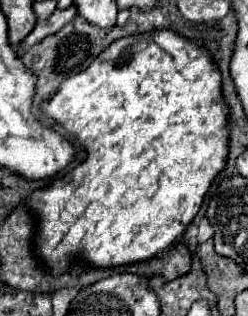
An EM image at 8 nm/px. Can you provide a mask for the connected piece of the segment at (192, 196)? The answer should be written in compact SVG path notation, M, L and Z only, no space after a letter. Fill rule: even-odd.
M163 28L163 30L153 30L153 32L147 32L147 34L133 34L133 36L127 36L127 38L121 38L121 40L115 40L111 46L107 46L107 50L103 50L103 54L99 54L97 58L95 58L95 62L87 68L87 70L83 70L83 72L79 72L79 74L75 74L75 76L71 76L71 78L67 78L65 82L63 82L63 86L49 98L49 100L45 100L43 104L41 104L41 110L47 114L47 116L51 116L51 118L55 118L59 124L63 124L69 132L73 132L77 138L79 138L79 142L89 150L89 154L87 154L87 160L83 162L83 164L79 164L73 172L69 172L67 176L63 176L63 178L59 178L59 180L55 180L51 186L47 186L47 188L43 188L43 190L35 190L27 200L25 200L25 204L37 214L37 232L35 232L35 252L45 260L45 264L47 264L47 268L51 270L51 274L53 276L59 276L59 274L63 274L63 272L71 272L71 266L81 266L81 258L83 258L83 262L89 262L91 266L97 266L97 268L111 268L111 266L125 266L125 264L133 264L133 262L147 262L147 260L151 260L157 252L161 252L161 250L165 250L165 248L169 248L175 240L177 240L177 236L181 238L183 234L185 234L185 230L187 230L187 224L195 218L195 214L199 212L199 208L201 208L201 204L203 204L203 198L205 198L205 194L207 194L207 190L211 188L211 182L217 178L217 174L219 172L223 172L225 170L225 166L227 166L227 156L229 156L229 138L231 138L231 132L229 132L229 114L231 114L231 110L229 110L229 106L225 104L225 100L223 100L223 92L221 92L221 72L219 72L219 68L217 68L217 64L215 64L215 60L213 60L213 56L211 56L211 52L203 46L203 40L195 40L195 38L185 38L185 36L181 36L181 34L177 34L175 30L171 30L171 28Z

